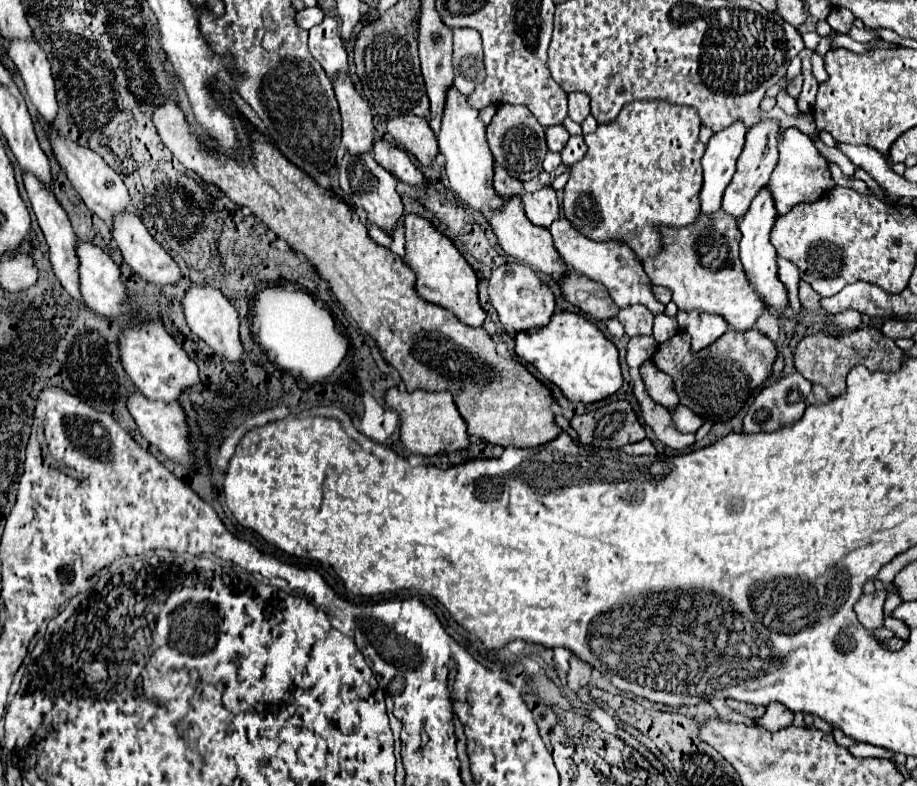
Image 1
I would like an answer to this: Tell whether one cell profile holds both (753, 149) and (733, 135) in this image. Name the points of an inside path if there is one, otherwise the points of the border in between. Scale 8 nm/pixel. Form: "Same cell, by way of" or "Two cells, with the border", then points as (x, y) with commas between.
Two cells, with the border (721, 209), (725, 189), (732, 181), (737, 168), (738, 158), (744, 149), (747, 129)

